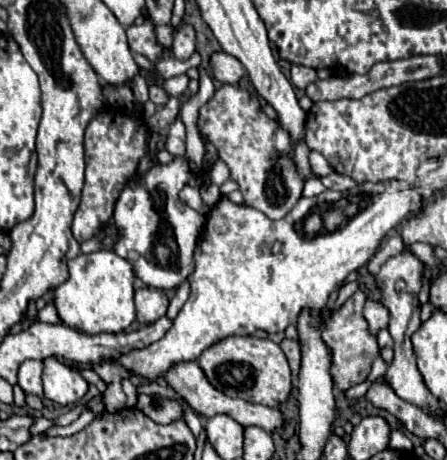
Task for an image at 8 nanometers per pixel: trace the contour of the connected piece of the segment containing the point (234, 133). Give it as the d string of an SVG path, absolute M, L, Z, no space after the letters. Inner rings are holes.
M232 84L220 86L200 108L198 130L216 146L220 160L230 168L230 180L240 186L248 206L264 212L272 220L280 220L302 198L306 178L302 178L296 168L292 156L294 142L276 120L270 120L264 114L256 96L248 90Z

